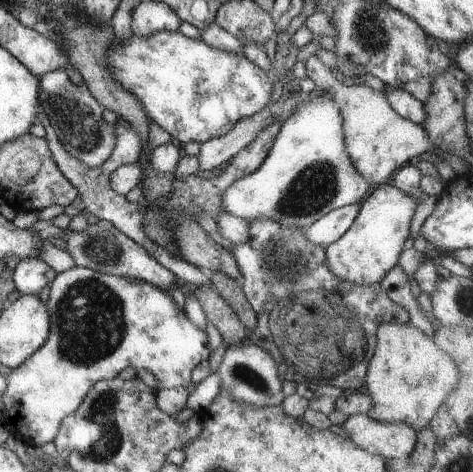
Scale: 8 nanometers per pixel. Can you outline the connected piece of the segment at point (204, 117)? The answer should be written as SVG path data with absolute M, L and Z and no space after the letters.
M161 30L147 37L132 34L127 39L112 39L105 52L105 63L110 76L141 102L150 120L182 146L190 141L202 144L221 137L235 124L266 107L271 97L272 78L244 55L215 49L202 39L186 37L179 30Z

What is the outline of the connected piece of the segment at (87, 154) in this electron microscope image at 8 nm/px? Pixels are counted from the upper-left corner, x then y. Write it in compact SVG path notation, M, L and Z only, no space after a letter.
M74 67L51 70L39 78L38 106L49 118L64 148L89 167L100 166L113 151L116 125L109 126L102 119L101 104L88 90L82 75Z

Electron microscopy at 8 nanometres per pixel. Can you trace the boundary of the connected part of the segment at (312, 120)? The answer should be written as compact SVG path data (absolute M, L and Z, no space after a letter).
M314 95L305 100L281 124L274 144L260 165L252 174L233 182L222 195L226 213L251 221L266 217L278 221L285 227L305 229L331 210L360 203L372 190L370 181L355 169L353 160L346 154L343 133L343 118L335 100L330 95Z

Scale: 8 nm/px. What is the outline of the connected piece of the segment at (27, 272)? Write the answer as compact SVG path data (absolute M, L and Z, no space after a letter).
M38 257L22 259L13 269L13 281L20 294L40 294L56 275L54 269Z

